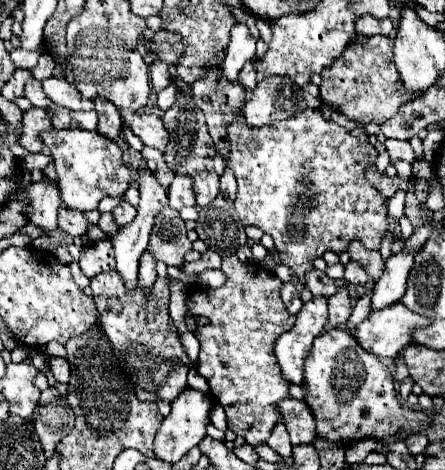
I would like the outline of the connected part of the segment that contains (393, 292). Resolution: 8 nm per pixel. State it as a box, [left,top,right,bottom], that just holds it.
[372,252,412,312]

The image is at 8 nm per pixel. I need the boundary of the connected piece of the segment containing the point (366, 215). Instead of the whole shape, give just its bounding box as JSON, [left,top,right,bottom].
[224,108,386,282]

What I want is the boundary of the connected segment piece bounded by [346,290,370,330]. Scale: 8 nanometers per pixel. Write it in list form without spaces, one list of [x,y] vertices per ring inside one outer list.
[[[366,290],[366,294],[356,302],[354,312],[352,312],[352,316],[348,318],[346,328],[348,328],[348,330],[352,330],[352,328],[354,328],[354,326],[358,326],[362,320],[366,320],[366,318],[368,318],[368,314],[370,314],[370,290]]]

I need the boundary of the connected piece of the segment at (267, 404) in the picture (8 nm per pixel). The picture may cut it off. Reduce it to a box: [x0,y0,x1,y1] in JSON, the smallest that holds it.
[188,254,294,446]

